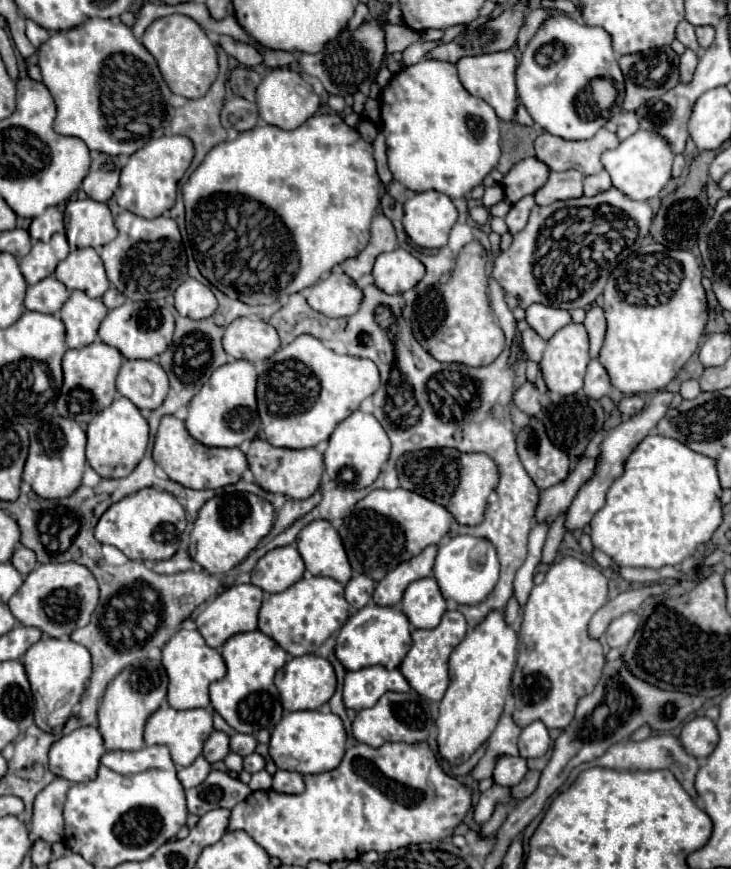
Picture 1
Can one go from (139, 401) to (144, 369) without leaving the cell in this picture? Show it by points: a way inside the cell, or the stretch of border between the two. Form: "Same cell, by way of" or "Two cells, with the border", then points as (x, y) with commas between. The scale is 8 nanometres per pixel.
Same cell, by way of (136, 398)

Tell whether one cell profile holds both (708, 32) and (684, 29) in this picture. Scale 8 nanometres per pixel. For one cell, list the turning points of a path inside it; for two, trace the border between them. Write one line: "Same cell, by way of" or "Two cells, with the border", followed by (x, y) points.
Two cells, with the border (695, 27), (695, 34), (700, 49)

